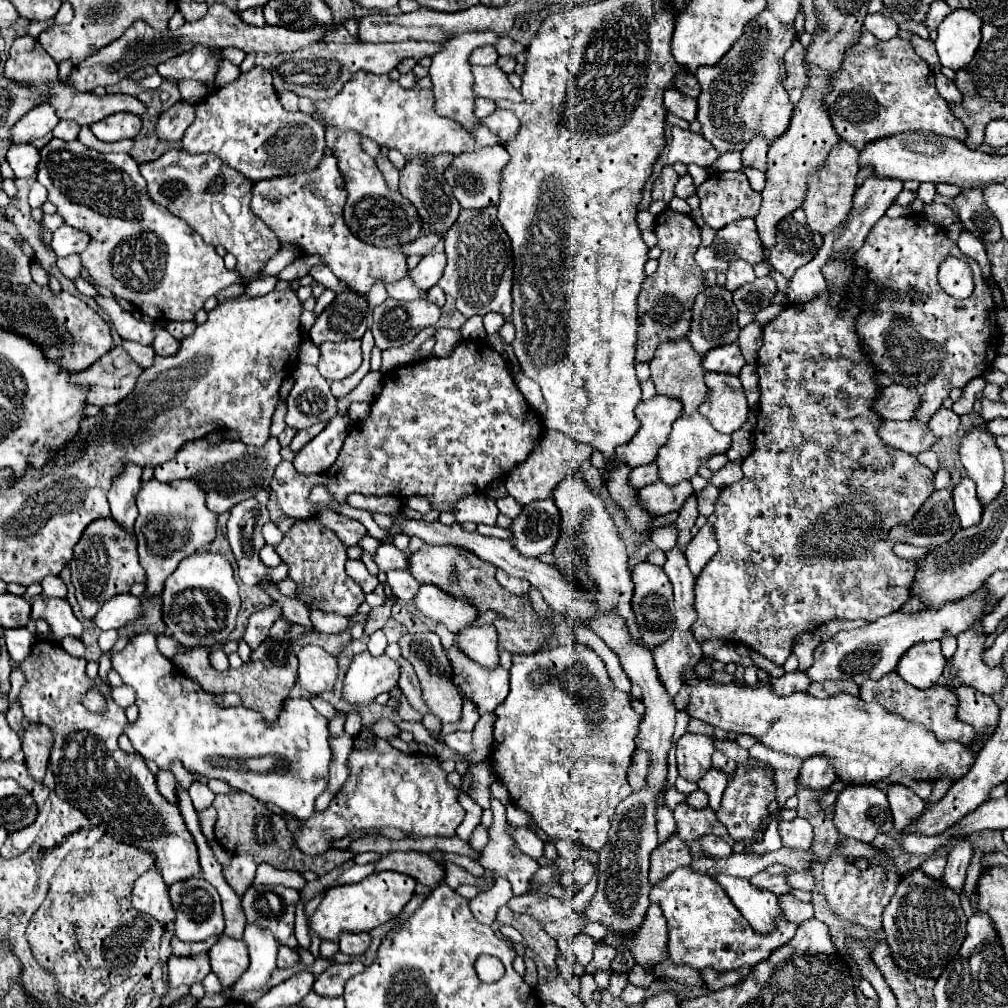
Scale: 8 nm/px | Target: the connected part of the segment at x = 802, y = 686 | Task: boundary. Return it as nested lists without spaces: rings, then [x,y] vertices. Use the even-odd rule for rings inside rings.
[[[790,672],[790,674],[784,674],[780,678],[770,678],[768,682],[772,686],[772,692],[774,694],[780,694],[780,696],[788,696],[788,694],[794,694],[794,692],[806,692],[806,688],[810,686],[810,678],[804,676],[802,672]]]

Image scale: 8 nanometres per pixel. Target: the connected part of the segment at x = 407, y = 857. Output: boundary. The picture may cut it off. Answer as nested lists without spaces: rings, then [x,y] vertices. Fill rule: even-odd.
[[[390,852],[386,856],[380,856],[374,866],[376,872],[400,872],[414,878],[416,882],[422,882],[428,888],[436,888],[444,882],[444,868],[426,852]]]

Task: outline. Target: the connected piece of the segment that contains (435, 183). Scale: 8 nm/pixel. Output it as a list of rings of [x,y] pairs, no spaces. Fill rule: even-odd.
[[[438,154],[432,158],[420,158],[420,162],[416,158],[416,160],[406,162],[404,170],[400,172],[400,194],[416,206],[420,220],[422,220],[422,236],[438,234],[442,238],[460,214],[460,204],[444,180],[444,170],[450,166],[452,158],[454,158],[452,154]]]

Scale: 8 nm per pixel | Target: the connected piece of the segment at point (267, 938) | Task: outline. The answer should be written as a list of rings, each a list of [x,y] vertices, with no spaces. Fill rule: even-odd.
[[[247,924],[244,929],[244,942],[248,944],[250,952],[250,968],[244,976],[230,988],[230,1000],[242,1000],[244,992],[268,990],[270,976],[276,968],[276,950],[278,942],[274,940],[272,932],[258,928],[258,924]]]

